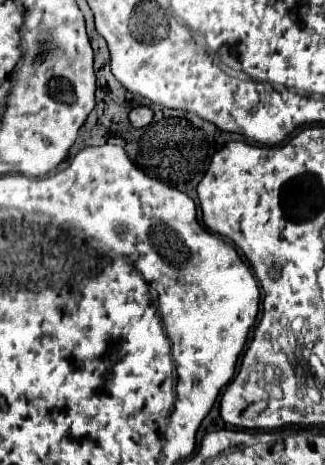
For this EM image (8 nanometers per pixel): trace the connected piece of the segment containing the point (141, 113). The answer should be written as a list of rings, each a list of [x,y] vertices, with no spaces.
[[[135,107],[131,113],[129,113],[129,121],[133,127],[145,127],[149,125],[153,119],[153,111],[149,107]]]

